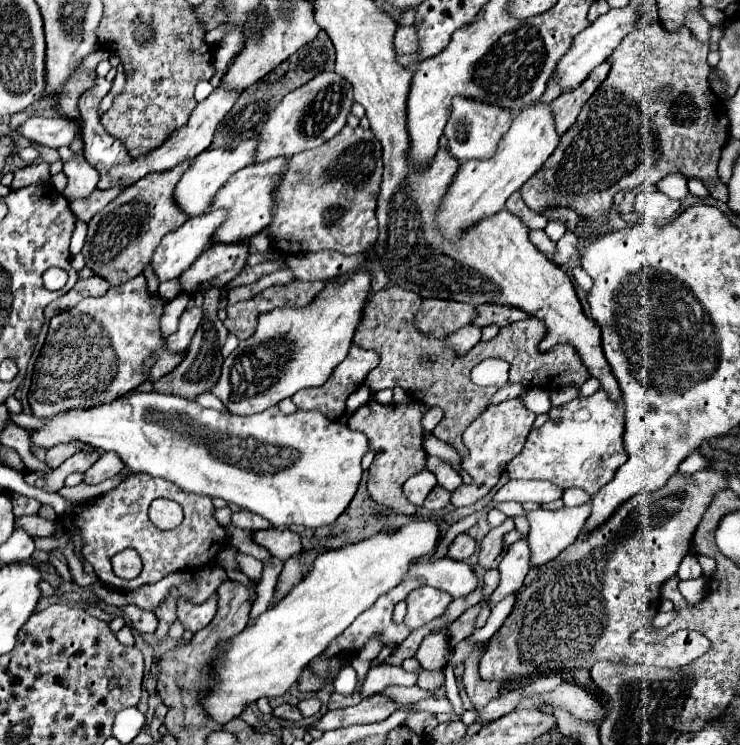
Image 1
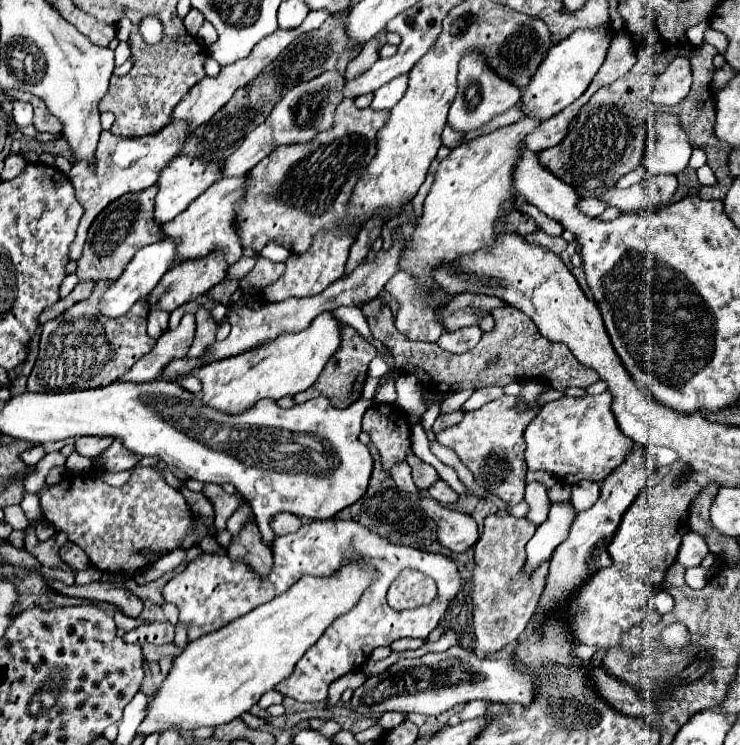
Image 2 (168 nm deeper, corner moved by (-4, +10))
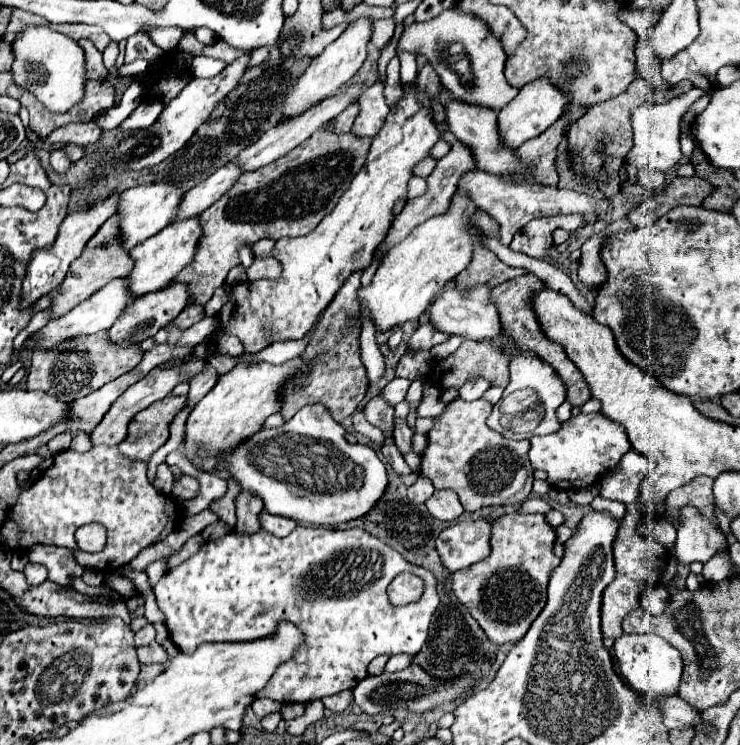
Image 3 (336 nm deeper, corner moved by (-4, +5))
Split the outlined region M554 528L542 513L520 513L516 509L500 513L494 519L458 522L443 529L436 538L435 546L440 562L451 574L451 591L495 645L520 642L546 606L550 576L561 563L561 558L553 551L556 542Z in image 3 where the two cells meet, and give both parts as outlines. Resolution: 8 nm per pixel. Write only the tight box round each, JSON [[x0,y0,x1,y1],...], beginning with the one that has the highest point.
[[451,513,561,645],[436,518,495,574]]

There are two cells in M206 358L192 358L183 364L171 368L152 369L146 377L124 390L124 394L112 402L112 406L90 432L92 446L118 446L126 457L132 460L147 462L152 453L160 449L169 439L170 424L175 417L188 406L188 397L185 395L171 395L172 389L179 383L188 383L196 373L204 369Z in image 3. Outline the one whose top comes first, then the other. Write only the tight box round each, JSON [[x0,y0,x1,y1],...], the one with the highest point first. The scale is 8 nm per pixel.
[[89,358,206,446],[118,394,187,462]]

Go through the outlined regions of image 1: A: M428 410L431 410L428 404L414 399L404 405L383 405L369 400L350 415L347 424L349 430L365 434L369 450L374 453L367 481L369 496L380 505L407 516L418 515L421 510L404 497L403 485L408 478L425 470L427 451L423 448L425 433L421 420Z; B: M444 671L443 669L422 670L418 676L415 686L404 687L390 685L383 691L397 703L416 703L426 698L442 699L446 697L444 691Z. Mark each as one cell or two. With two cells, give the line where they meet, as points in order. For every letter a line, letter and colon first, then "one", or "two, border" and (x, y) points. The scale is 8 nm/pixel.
A: one
B: two, border (416, 685), (430, 692), (442, 688)

